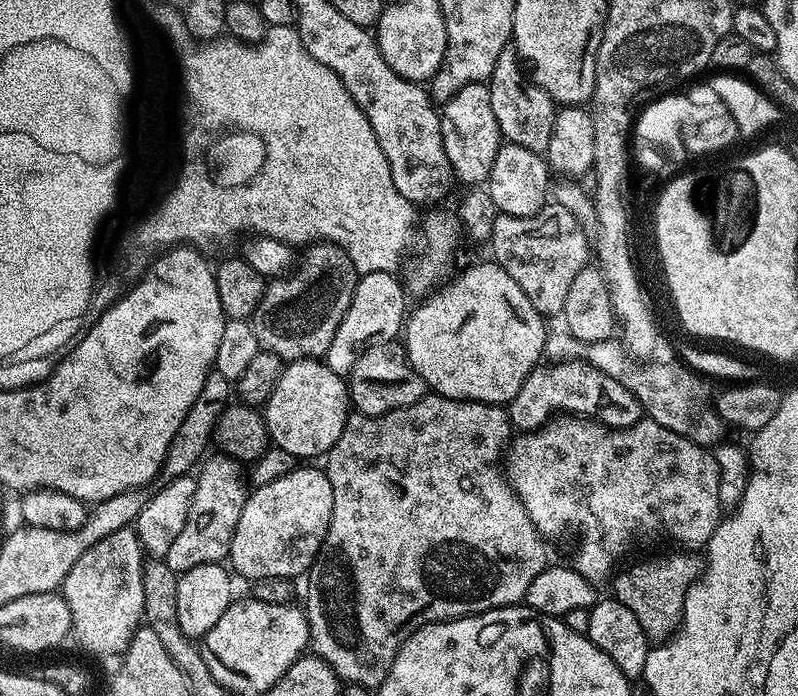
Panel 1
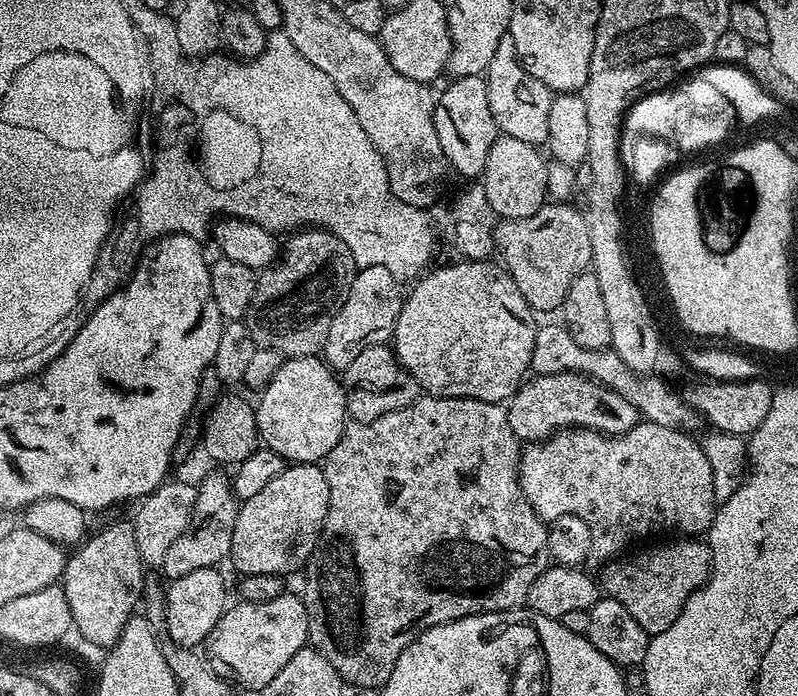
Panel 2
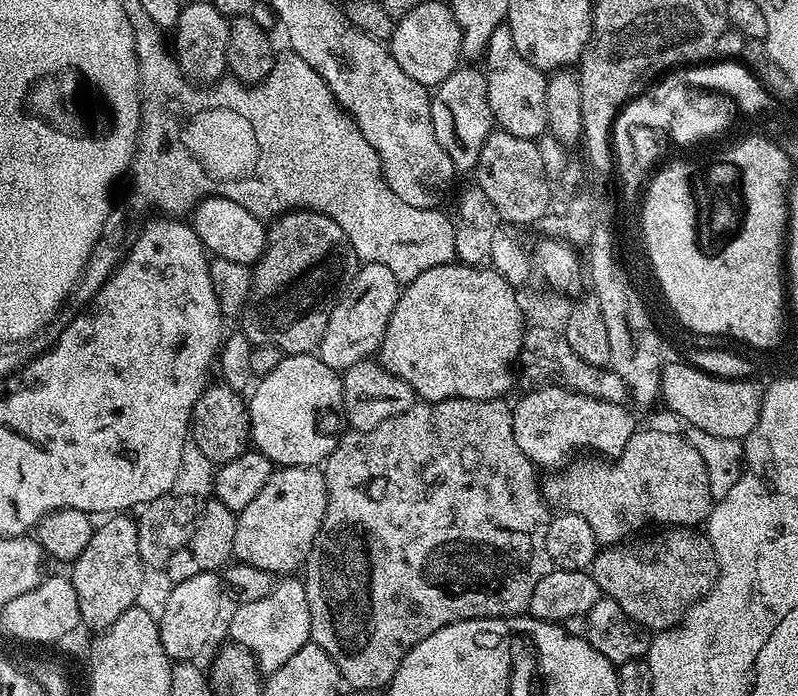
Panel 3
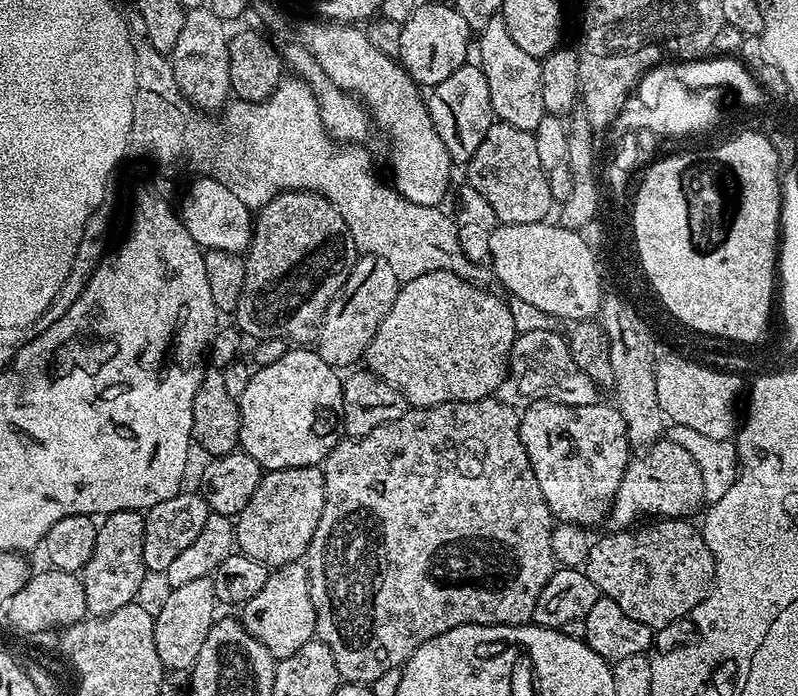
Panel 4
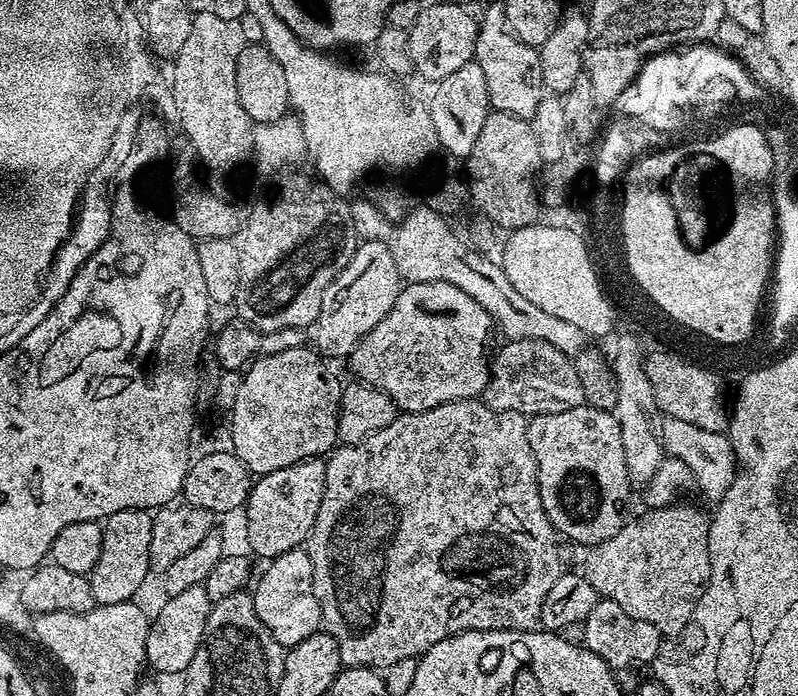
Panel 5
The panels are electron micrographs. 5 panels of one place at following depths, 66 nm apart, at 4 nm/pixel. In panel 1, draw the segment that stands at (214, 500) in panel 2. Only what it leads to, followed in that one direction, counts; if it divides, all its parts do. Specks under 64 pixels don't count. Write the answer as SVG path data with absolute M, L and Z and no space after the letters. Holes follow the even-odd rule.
M225 454L217 455L209 455L199 465L195 473L194 502L190 502L186 526L182 526L178 538L174 538L170 550L162 557L170 570L177 574L194 570L194 566L219 564L229 559L228 551L234 538L234 526L238 526L238 518L242 518L242 506L248 501L249 489L244 488L246 472L240 461Z

